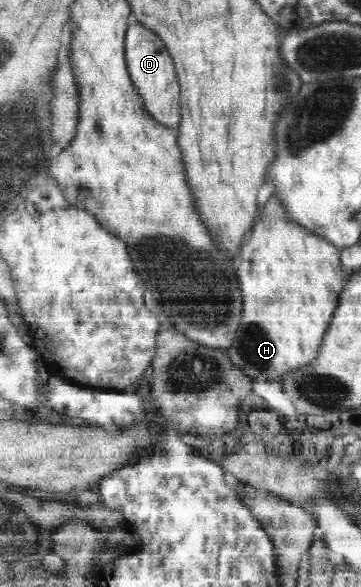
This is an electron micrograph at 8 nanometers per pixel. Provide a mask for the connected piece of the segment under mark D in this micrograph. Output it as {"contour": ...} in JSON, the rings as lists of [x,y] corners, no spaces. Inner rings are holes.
{"contour":[[[142,23],[128,27],[125,33],[125,58],[127,70],[135,84],[139,97],[143,99],[143,107],[158,123],[172,129],[179,129],[181,97],[177,80],[175,63],[168,53],[165,43]]]}

